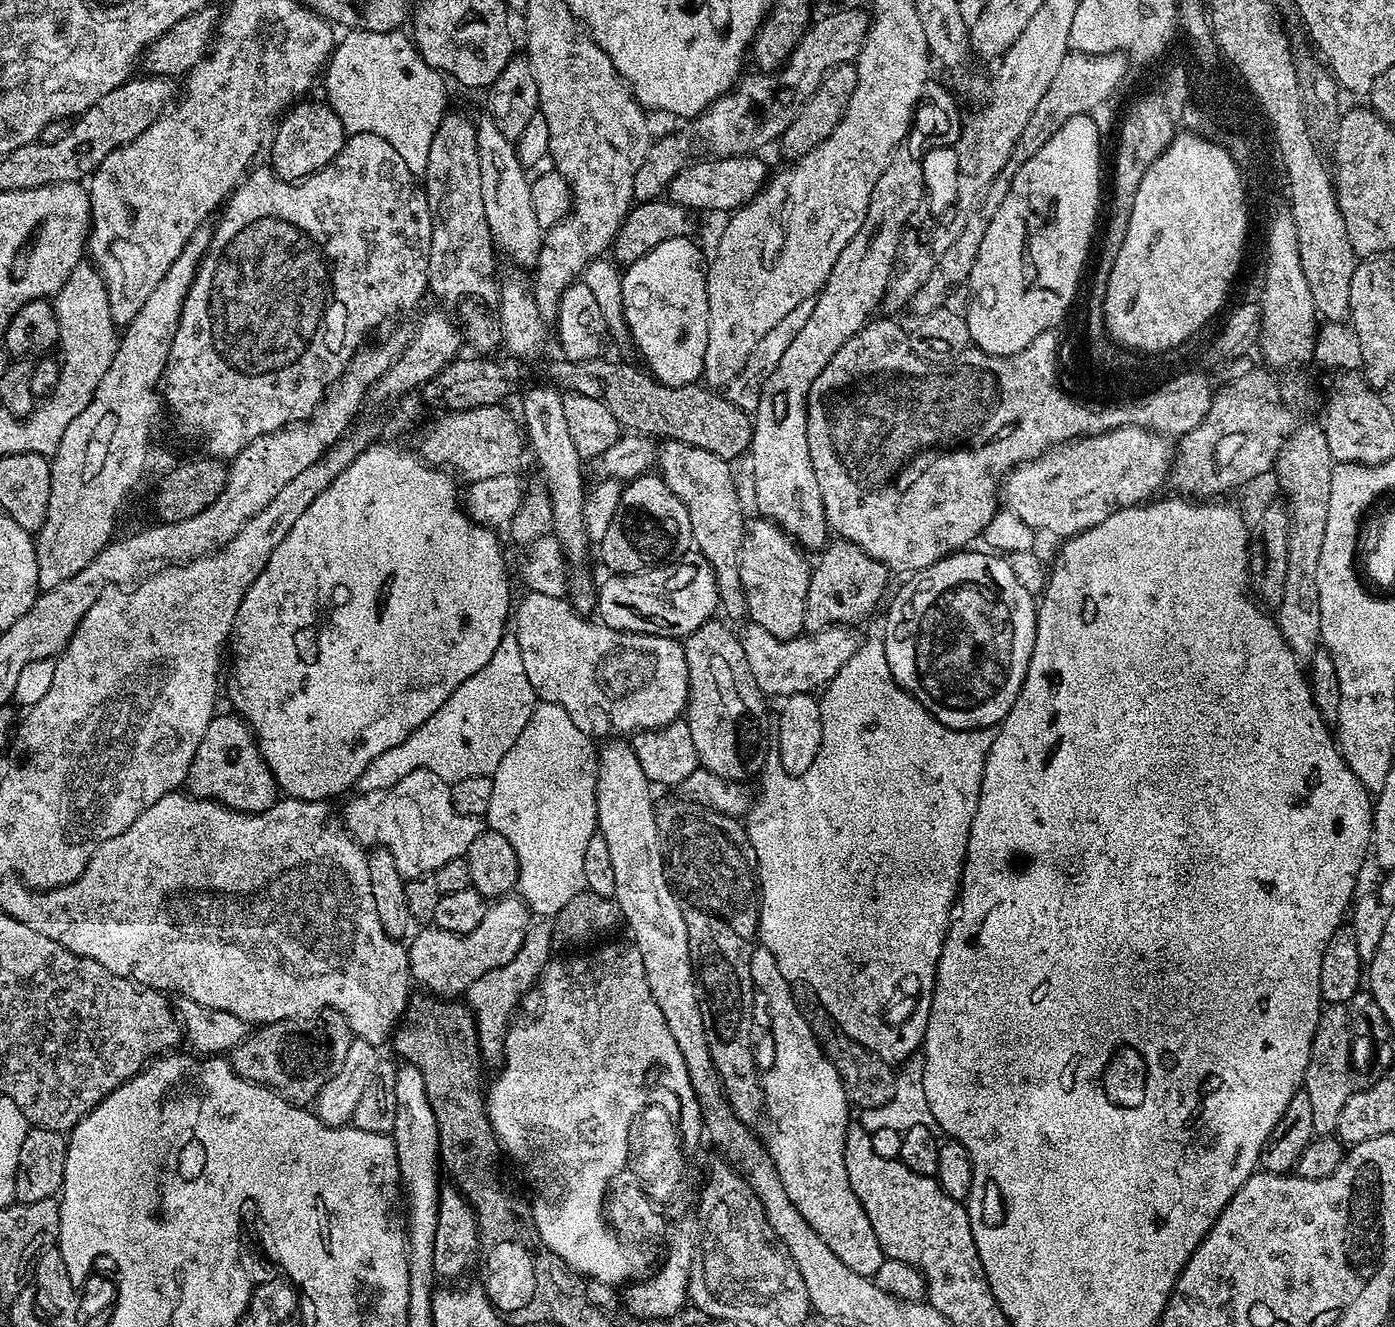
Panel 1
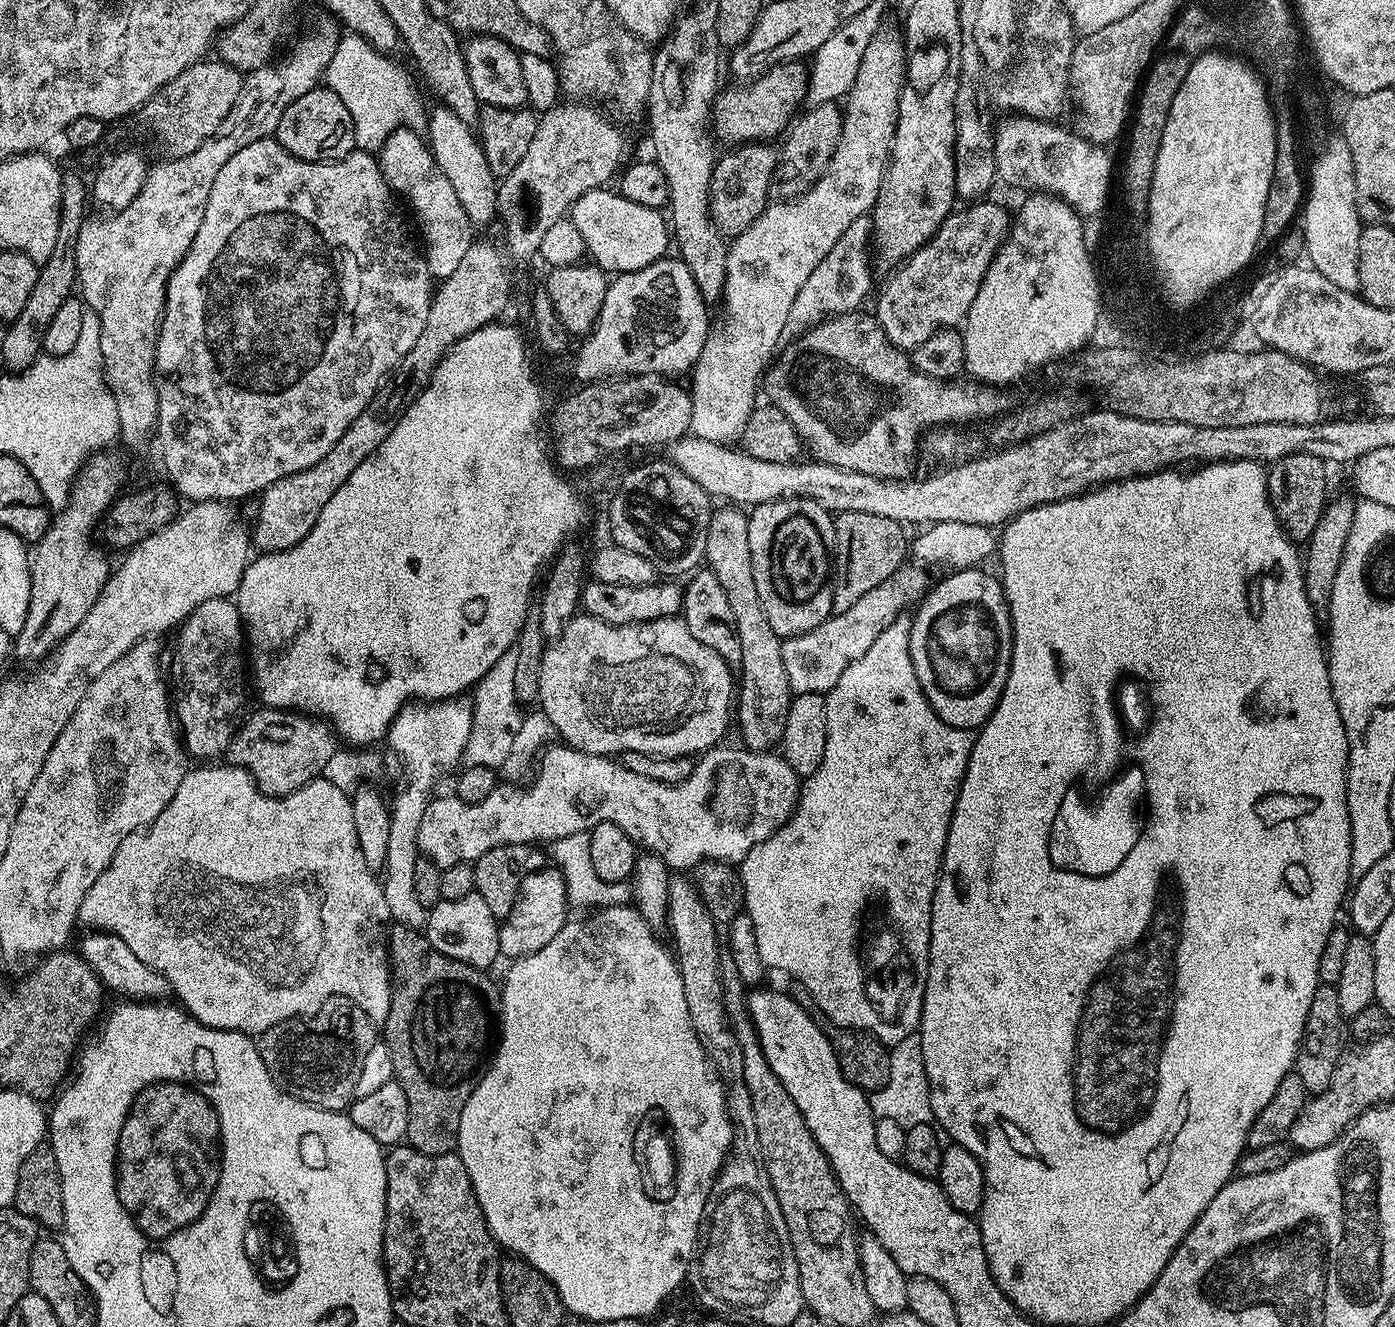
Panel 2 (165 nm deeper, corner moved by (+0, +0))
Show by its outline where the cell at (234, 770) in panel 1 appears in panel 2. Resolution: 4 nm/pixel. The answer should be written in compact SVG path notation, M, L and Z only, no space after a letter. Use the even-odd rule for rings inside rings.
M267 706L257 709L257 712L247 713L228 743L227 763L247 770L267 796L294 794L294 790L317 779L323 773L326 762L330 762L330 757L338 750L338 737L333 725L327 719L295 710Z

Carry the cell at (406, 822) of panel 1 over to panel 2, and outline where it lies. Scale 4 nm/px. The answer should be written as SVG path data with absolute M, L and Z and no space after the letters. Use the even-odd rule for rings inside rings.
M548 746L543 749L542 755L538 760L538 767L534 772L534 779L536 778L536 781L533 782L532 788L524 789L522 788L524 786L517 786L512 782L504 782L496 787L494 794L488 795L480 804L467 804L466 802L462 802L455 794L448 794L448 796L437 795L433 798L422 814L422 822L418 830L418 846L420 847L421 853L427 859L433 860L443 870L455 864L474 862L478 858L482 858L482 854L486 854L486 850L497 848L498 846L506 846L507 844L535 845L537 842L540 842L536 840L553 842L566 838L567 835L572 835L575 832L588 832L602 822L614 822L614 826L621 828L637 846L647 850L651 855L658 857L659 860L663 860L669 869L690 870L705 860L722 860L725 862L739 862L744 860L746 854L750 854L750 850L754 846L766 842L766 838L773 836L792 817L792 811L796 809L796 803L800 800L801 777L797 776L789 762L784 760L783 756L777 754L775 751L751 752L750 749L743 746L737 746L737 748L724 748L725 746L709 748L707 752L703 753L693 763L690 778L686 778L680 784L663 784L654 778L642 778L642 774L634 774L634 770L626 770L623 763L617 762L613 757L591 756L585 752L579 752L577 748L569 748L567 746L559 746L560 748L554 747Z

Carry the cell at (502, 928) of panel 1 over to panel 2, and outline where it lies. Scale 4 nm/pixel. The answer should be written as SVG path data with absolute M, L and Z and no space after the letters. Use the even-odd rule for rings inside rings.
M545 866L534 874L526 874L522 878L520 892L516 896L510 914L500 924L500 955L504 958L519 958L529 956L562 930L570 916L567 886L563 874L555 866Z

